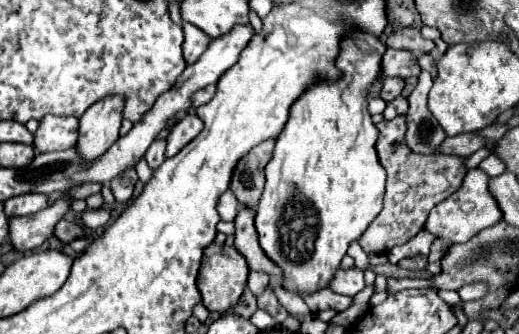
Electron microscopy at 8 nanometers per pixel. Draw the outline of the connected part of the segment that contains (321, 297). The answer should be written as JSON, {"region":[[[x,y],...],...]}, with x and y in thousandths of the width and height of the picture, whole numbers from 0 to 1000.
{"region":[[[620,865],[620,871],[609,871],[601,883],[586,883],[586,901],[590,901],[590,913],[597,919],[601,937],[613,937],[613,931],[624,931],[624,925],[663,931],[678,913],[674,889],[651,883],[640,865]]]}

